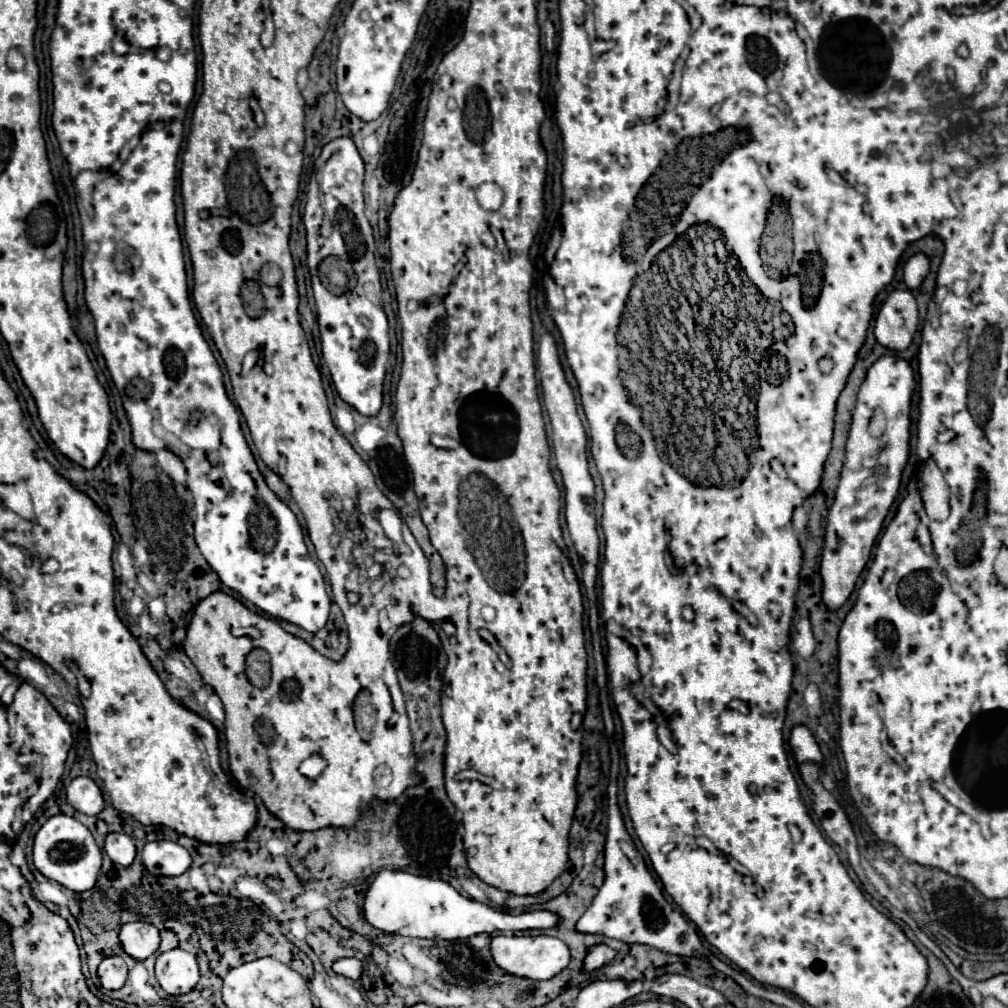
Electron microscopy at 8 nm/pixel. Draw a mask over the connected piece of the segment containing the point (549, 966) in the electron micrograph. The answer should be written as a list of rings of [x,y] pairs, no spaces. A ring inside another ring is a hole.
[[[495,936],[491,940],[491,954],[499,968],[509,974],[531,978],[531,980],[549,980],[559,974],[571,960],[569,948],[565,942],[553,936]]]

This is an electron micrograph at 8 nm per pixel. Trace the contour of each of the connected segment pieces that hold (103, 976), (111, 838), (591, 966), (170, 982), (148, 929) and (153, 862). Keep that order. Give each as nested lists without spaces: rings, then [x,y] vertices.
[[[109,956],[99,964],[99,980],[107,990],[119,990],[127,980],[127,964],[119,956]]]
[[[111,832],[111,834],[107,834],[107,838],[105,838],[105,852],[107,852],[107,856],[109,856],[115,864],[129,866],[129,864],[133,862],[133,858],[135,858],[133,838],[127,836],[127,834]]]
[[[593,944],[593,946],[587,948],[587,954],[585,954],[585,958],[583,958],[583,968],[581,968],[581,972],[589,974],[589,972],[593,972],[593,970],[599,970],[599,968],[603,968],[605,964],[609,964],[615,956],[617,956],[617,952],[615,952],[611,946],[607,946],[607,944]]]
[[[173,948],[157,956],[155,976],[167,994],[181,996],[197,986],[199,966],[195,956],[191,956],[181,948]]]
[[[131,922],[121,926],[119,942],[131,958],[145,960],[157,952],[161,938],[155,926],[149,926],[147,922]]]
[[[157,840],[143,848],[143,866],[155,876],[179,876],[191,866],[189,852],[177,842]]]

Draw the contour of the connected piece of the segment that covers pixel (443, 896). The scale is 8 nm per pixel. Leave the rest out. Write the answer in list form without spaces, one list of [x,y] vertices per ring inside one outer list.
[[[381,870],[363,898],[365,920],[387,934],[411,936],[431,940],[464,940],[481,933],[517,932],[517,930],[545,930],[555,928],[561,916],[549,910],[533,910],[523,914],[509,914],[493,910],[477,900],[461,896],[449,882],[439,878],[415,876],[403,870]]]

